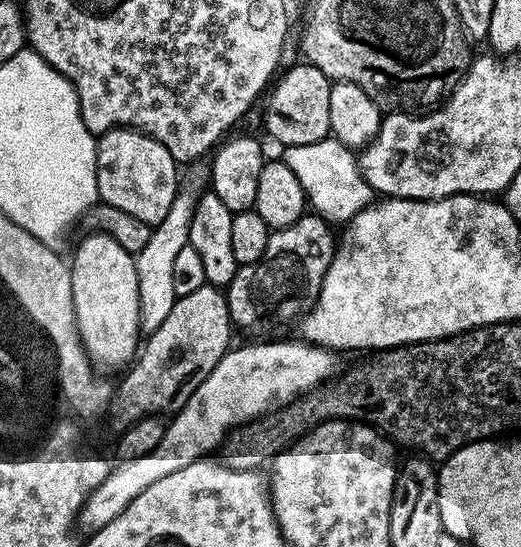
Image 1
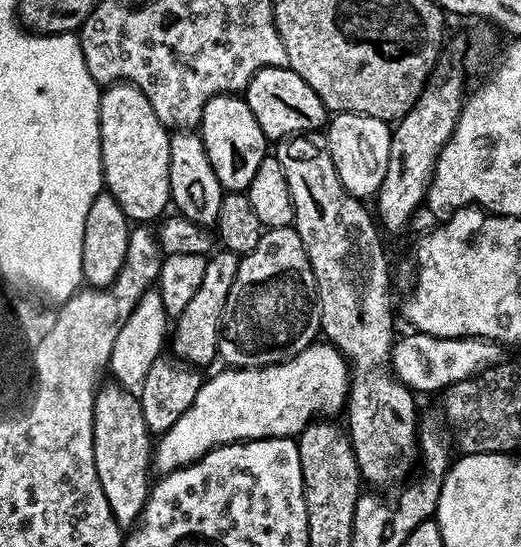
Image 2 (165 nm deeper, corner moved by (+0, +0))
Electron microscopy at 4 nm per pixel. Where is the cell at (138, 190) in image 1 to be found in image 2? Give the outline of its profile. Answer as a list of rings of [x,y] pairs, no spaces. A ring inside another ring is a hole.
[[[109,84],[100,93],[100,161],[104,188],[132,222],[159,221],[169,207],[170,132],[154,114],[154,106],[132,84]]]

